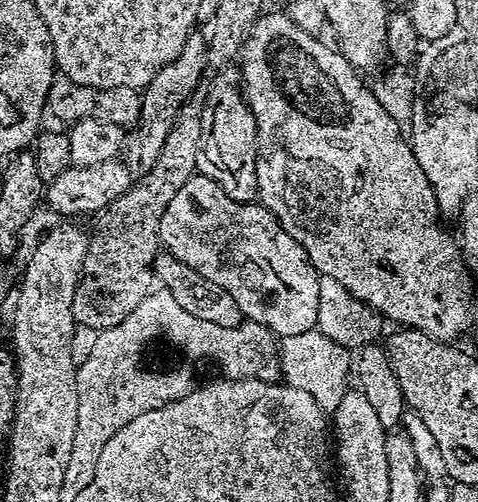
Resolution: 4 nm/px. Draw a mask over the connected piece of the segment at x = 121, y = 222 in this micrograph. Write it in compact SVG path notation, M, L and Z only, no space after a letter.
M188 99L181 106L173 125L168 127L168 134L164 144L162 144L161 154L158 155L157 162L141 176L135 183L129 185L128 190L118 199L114 199L107 209L100 210L95 218L96 226L90 229L88 238L88 250L84 256L84 262L80 268L80 275L76 278L76 290L72 300L72 314L76 320L77 326L84 325L91 331L109 329L138 303L142 303L144 296L149 293L154 285L153 265L157 254L161 252L162 244L160 240L159 224L162 220L163 212L166 211L170 199L178 193L187 181L197 172L196 161L200 158L200 136L202 135L202 119L200 118L202 109L194 100Z

